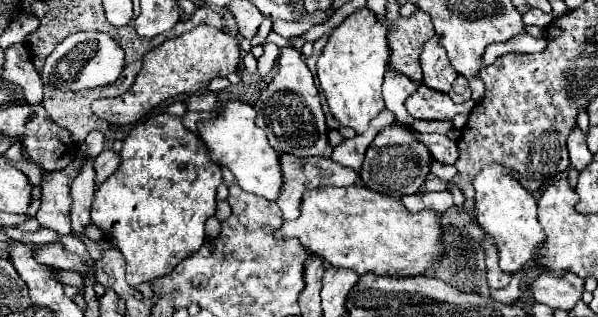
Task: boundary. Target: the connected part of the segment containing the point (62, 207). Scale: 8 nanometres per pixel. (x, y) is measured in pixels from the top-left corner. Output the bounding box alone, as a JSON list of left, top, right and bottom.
[36,159,82,235]

